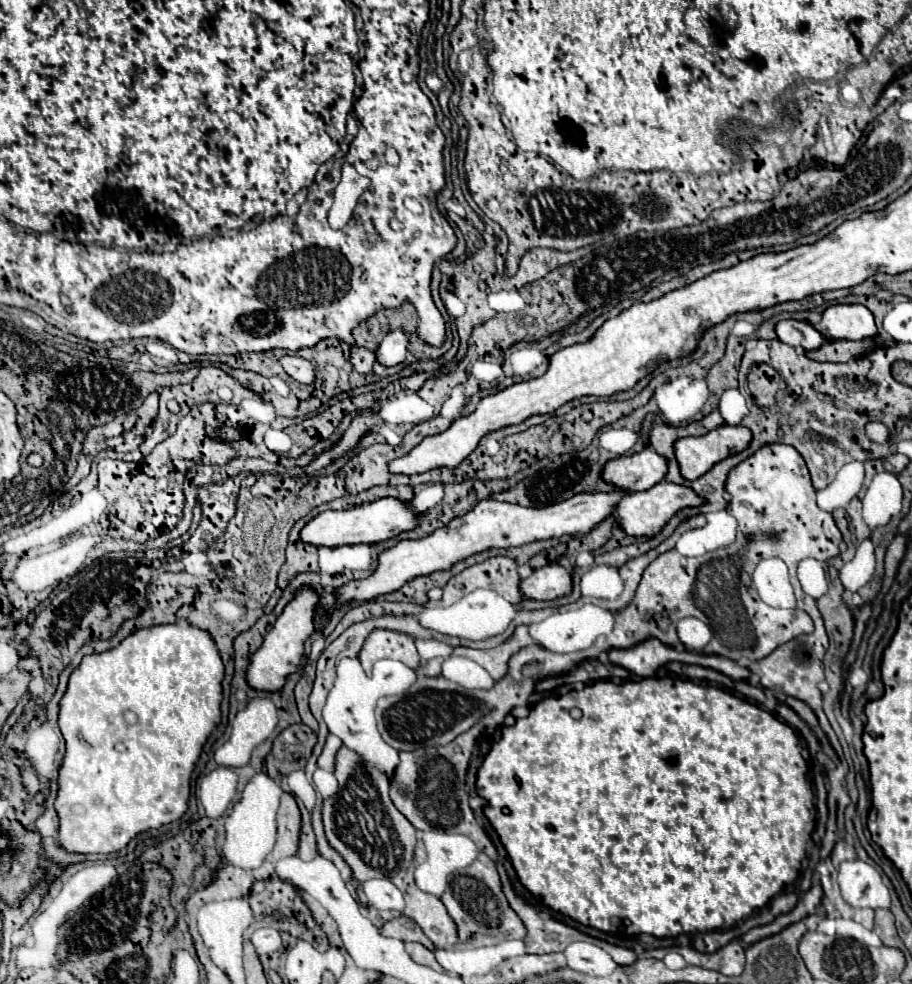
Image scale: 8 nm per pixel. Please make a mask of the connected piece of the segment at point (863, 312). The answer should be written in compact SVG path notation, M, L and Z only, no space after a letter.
M834 304L822 312L820 322L812 324L814 330L828 340L862 340L876 336L872 312L862 304Z

